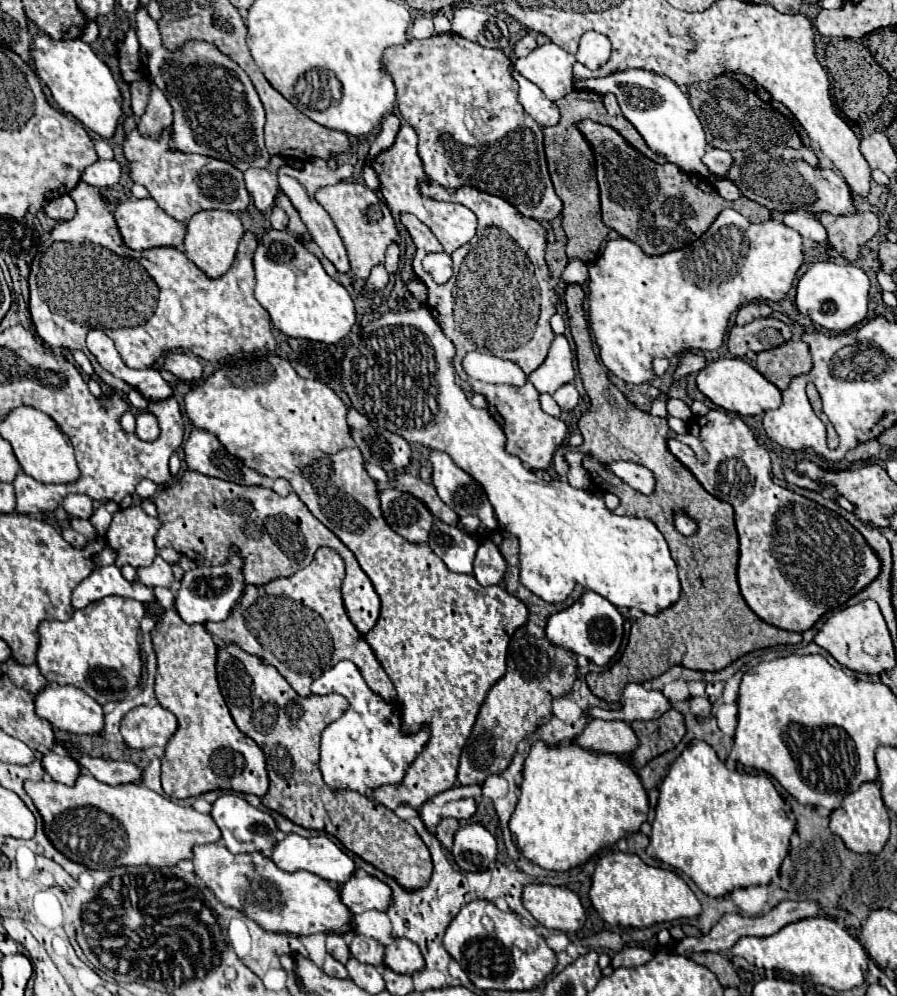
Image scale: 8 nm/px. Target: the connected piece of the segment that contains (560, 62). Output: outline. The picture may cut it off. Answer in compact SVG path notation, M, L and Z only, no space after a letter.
M545 43L527 57L515 59L515 69L535 83L551 101L557 101L573 91L573 63L575 55L569 55L555 43Z

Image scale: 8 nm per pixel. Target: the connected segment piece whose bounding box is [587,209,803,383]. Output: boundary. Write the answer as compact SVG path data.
M723 209L719 213L719 217L713 221L713 225L697 239L697 243L691 243L691 245L687 245L683 249L669 251L669 253L663 253L663 255L645 255L641 251L641 247L637 247L637 243L633 243L633 241L629 241L625 237L607 241L603 253L593 263L587 263L587 267L589 267L589 323L591 323L593 335L595 335L595 341L599 345L599 357L601 357L603 365L613 375L623 379L625 383L653 381L655 373L653 373L651 361L655 357L673 359L673 357L677 357L681 353L687 353L687 351L713 351L713 349L719 349L723 339L725 339L725 329L727 329L731 313L735 313L743 303L749 303L749 301L763 301L763 299L765 301L781 301L787 295L787 291L791 289L791 283L793 283L801 263L803 263L801 235L797 231L793 231L791 227L783 225L781 221L773 221L773 219L755 225L749 219L745 219L741 213L737 213L735 209Z

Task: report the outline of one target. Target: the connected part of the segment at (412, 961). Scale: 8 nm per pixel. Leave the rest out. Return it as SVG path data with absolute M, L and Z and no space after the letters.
M395 939L385 947L385 967L395 973L413 975L425 967L425 959L421 959L419 947L409 939Z

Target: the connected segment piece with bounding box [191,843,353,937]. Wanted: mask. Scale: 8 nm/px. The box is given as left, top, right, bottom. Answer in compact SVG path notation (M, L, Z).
M223 843L199 845L193 849L195 875L211 887L215 897L273 933L313 935L313 933L347 933L353 929L353 913L341 903L339 887L309 871L281 871L273 859L263 853L233 855Z

